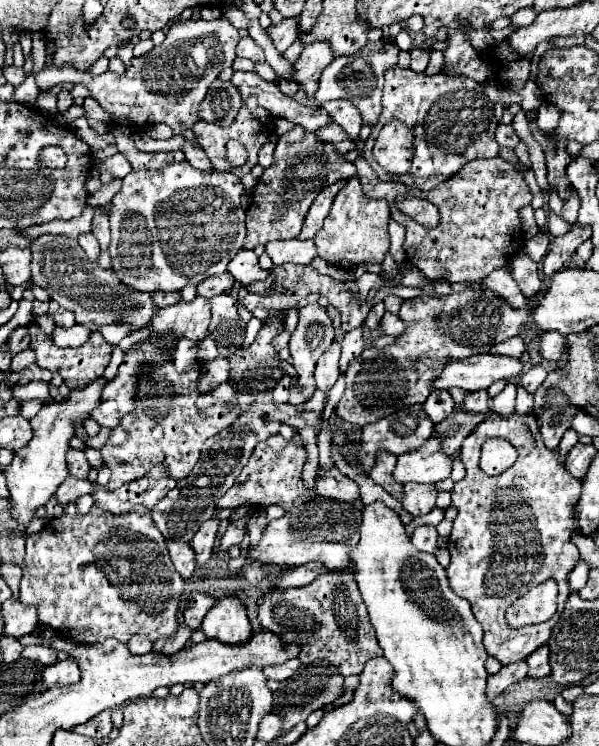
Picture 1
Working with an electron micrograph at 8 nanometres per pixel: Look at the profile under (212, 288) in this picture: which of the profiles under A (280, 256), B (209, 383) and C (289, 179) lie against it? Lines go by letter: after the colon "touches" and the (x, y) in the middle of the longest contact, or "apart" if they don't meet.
A: apart
B: apart
C: apart

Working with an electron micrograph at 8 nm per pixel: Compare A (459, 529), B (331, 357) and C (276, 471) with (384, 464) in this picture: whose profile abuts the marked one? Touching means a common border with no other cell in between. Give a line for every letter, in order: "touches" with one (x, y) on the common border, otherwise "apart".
A: apart
B: apart
C: apart

